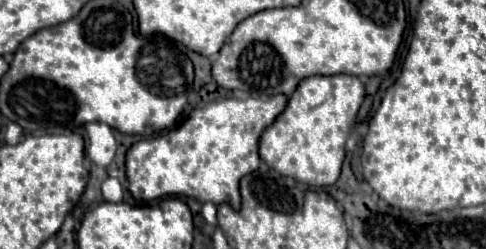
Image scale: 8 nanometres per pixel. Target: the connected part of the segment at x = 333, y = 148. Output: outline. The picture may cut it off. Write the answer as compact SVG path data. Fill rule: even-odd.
M354 75L304 77L296 91L288 97L286 113L282 111L276 121L264 129L258 143L260 157L268 163L268 167L300 183L316 187L334 185L340 177L348 133L362 101L364 85Z

